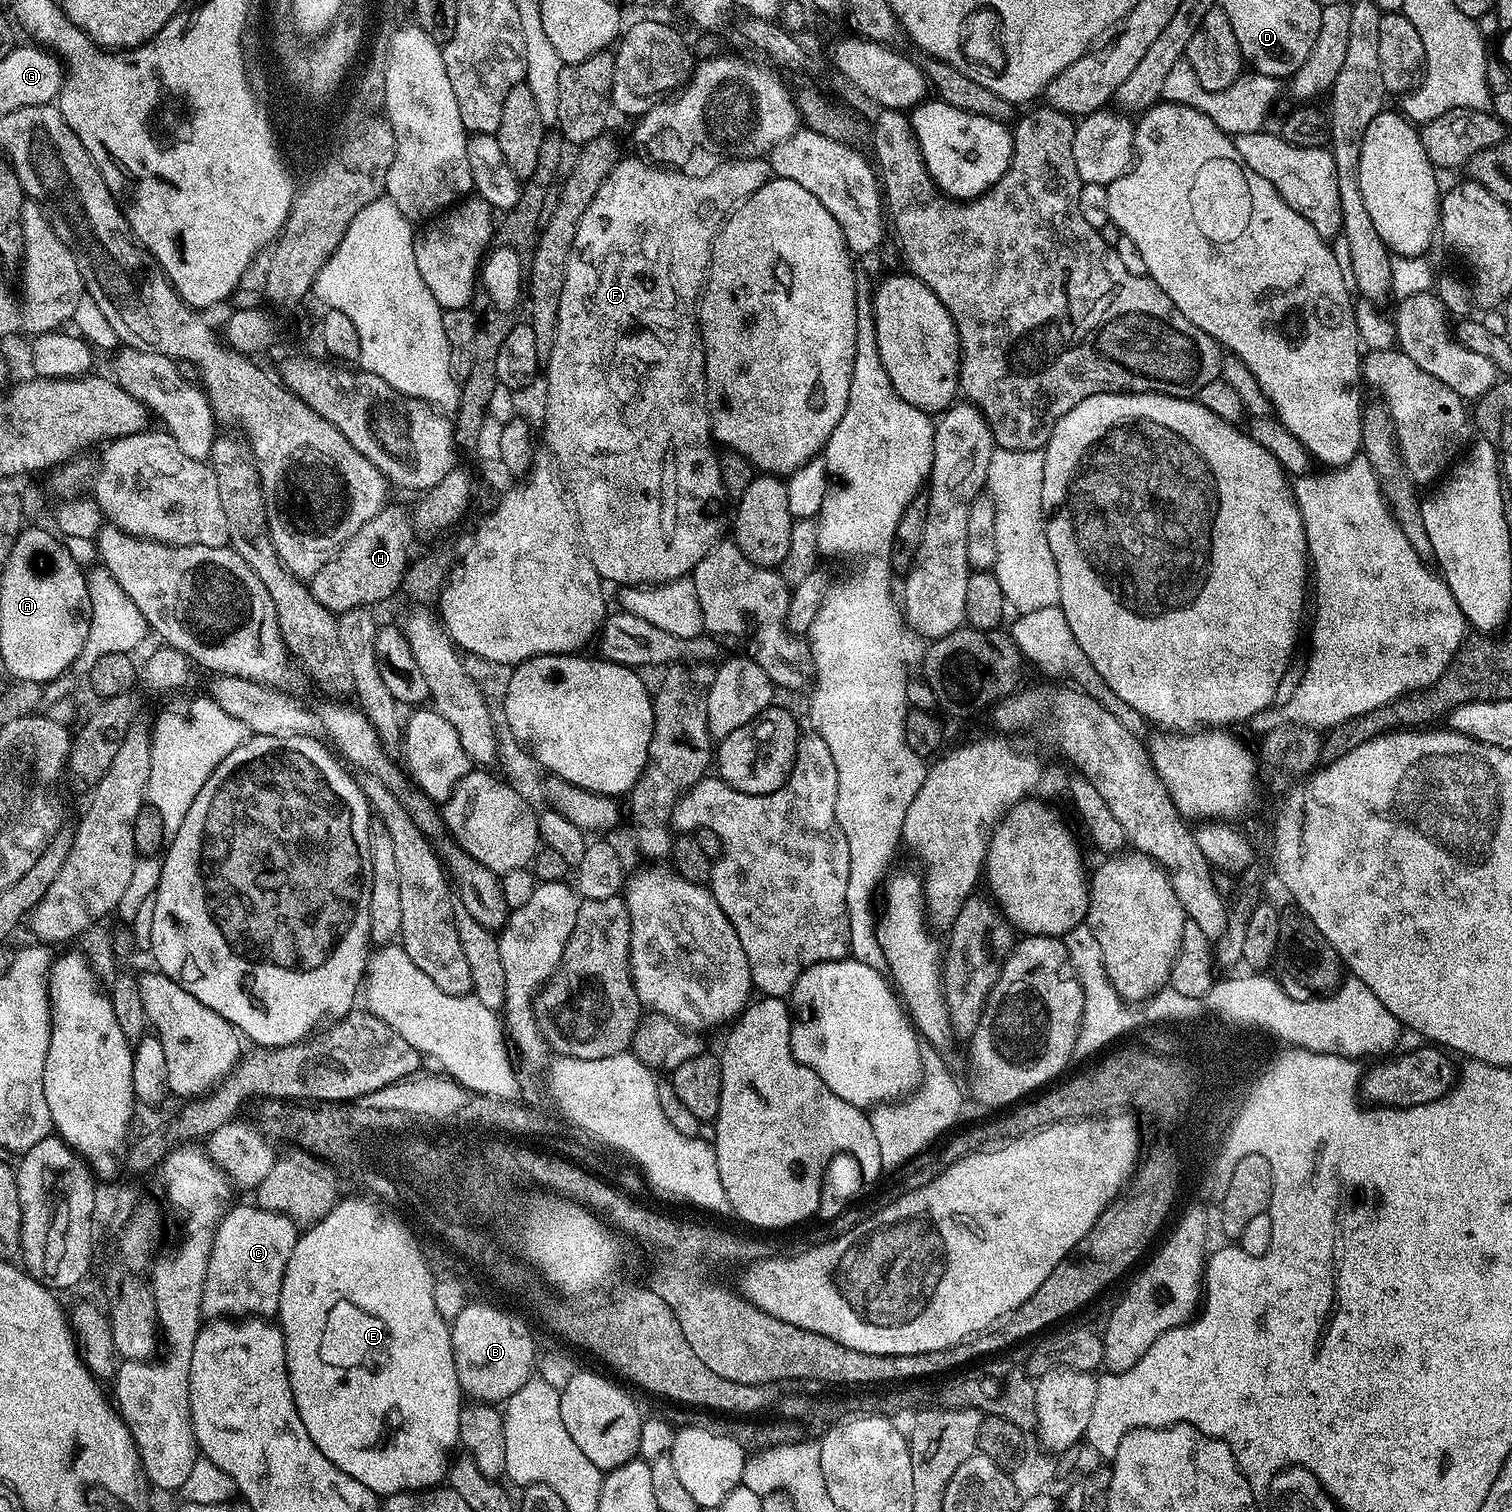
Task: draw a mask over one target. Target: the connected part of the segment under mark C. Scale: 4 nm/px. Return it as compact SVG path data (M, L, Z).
M252 1202L241 1208L231 1208L221 1215L212 1234L212 1249L206 1262L206 1278L202 1286L202 1313L208 1318L275 1317L280 1310L286 1262L290 1262L290 1254L294 1254L298 1239L298 1226L295 1221Z

